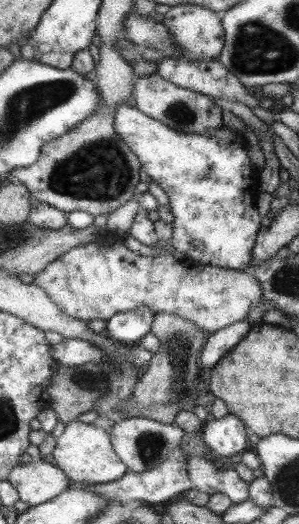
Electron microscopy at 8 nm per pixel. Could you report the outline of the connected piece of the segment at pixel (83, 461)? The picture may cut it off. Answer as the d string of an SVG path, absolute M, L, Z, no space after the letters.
M79 421L67 424L63 432L56 437L56 442L51 452L55 465L72 483L95 484L117 481L125 473L126 465L123 465L118 454L111 445L110 434L97 428L93 424L85 424Z

